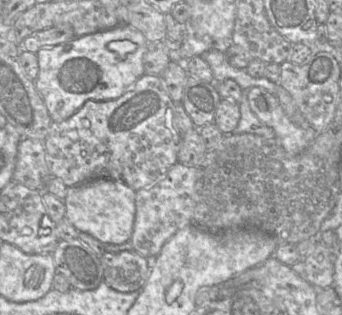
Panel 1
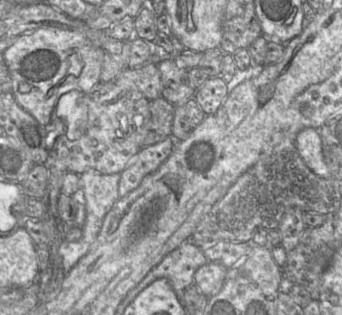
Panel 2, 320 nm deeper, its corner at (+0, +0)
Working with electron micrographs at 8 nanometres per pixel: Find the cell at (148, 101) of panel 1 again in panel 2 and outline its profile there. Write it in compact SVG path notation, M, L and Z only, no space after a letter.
M115 81L100 82L89 94L80 91L63 94L54 112L65 121L67 132L55 140L50 157L59 159L66 171L77 175L89 170L120 174L143 147L152 123L150 100L137 88Z

